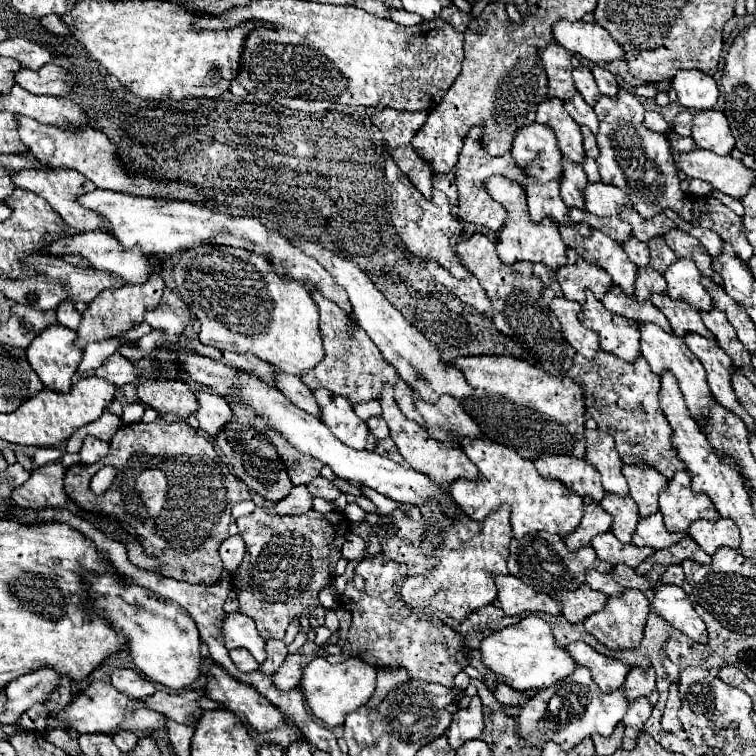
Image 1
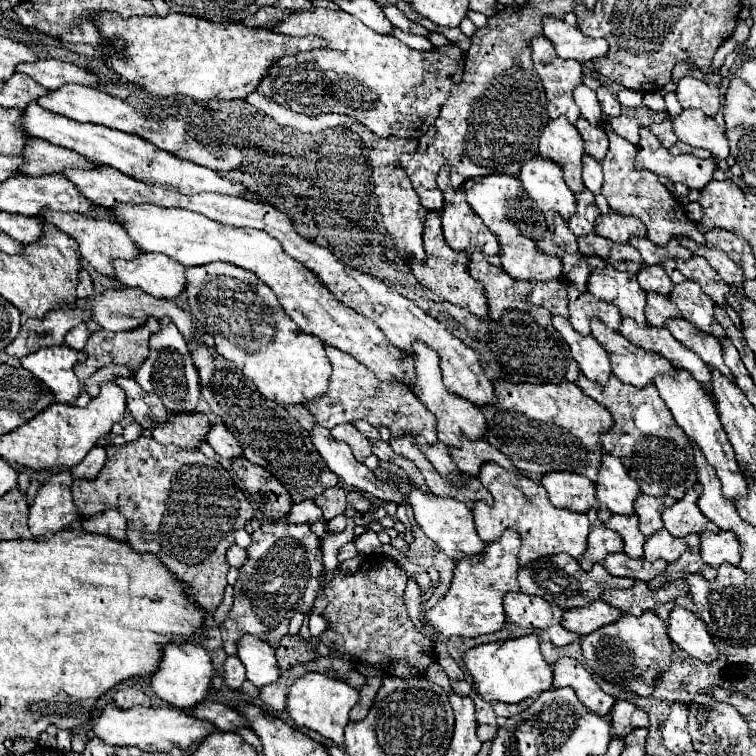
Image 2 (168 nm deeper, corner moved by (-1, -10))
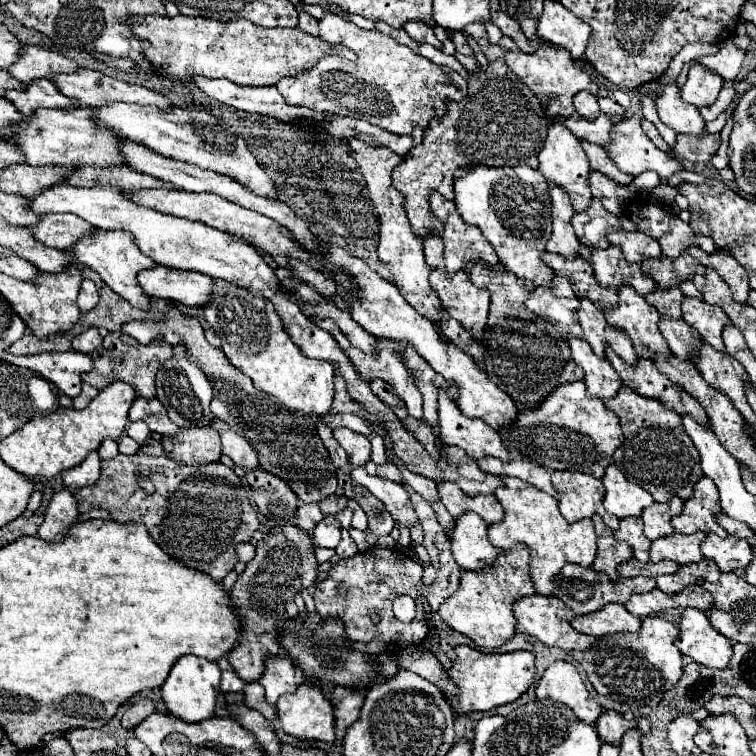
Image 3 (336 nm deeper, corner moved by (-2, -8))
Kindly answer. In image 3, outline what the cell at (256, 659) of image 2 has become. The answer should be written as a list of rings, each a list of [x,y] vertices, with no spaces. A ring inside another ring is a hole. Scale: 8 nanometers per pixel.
[[[281,656],[269,658],[259,684],[265,688],[265,698],[269,704],[275,704],[283,694],[291,694],[293,690],[297,690],[293,662]]]

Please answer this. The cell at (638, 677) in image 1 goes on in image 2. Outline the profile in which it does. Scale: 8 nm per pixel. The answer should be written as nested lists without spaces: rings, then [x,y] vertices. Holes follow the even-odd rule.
[[[618,700],[610,712],[612,716],[612,730],[616,736],[626,736],[634,724],[632,724],[632,714],[638,710],[636,704],[628,702],[628,700]]]

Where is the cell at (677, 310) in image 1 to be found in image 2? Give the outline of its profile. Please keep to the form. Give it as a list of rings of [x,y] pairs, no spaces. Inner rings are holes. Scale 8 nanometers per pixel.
[[[672,318],[672,320],[666,320],[666,328],[672,332],[672,336],[682,342],[686,348],[690,348],[692,352],[696,352],[706,364],[718,368],[724,376],[728,376],[730,380],[732,374],[728,370],[728,366],[724,364],[724,358],[722,358],[722,346],[718,342],[718,338],[714,338],[712,334],[708,332],[702,332],[698,330],[694,324],[686,322],[684,318]]]

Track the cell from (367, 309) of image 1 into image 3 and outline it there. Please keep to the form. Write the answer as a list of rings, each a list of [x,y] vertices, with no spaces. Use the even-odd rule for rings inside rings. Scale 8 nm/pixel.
[[[439,390],[439,426],[439,438],[447,446],[463,448],[473,460],[495,456],[503,462],[509,462],[509,450],[505,450],[501,436],[483,420],[473,420],[461,414],[445,390]]]

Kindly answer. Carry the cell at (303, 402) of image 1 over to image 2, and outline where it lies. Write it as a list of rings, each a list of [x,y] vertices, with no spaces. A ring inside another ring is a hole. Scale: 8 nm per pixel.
[[[314,424],[314,428],[310,430],[310,440],[314,448],[320,452],[320,456],[324,458],[324,462],[328,464],[328,468],[342,482],[346,482],[348,486],[356,486],[364,492],[370,492],[380,500],[402,504],[402,494],[396,492],[396,488],[392,488],[390,484],[378,482],[364,464],[356,462],[356,458],[352,456],[350,448],[344,442],[338,442],[330,436],[328,428]]]

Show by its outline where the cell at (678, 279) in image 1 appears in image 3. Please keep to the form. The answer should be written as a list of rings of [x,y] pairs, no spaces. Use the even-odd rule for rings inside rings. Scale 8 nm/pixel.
[[[685,298],[683,320],[701,334],[705,344],[711,344],[719,352],[725,352],[721,334],[723,334],[723,326],[729,324],[729,318],[725,318],[725,314],[717,306],[711,306],[697,298]]]

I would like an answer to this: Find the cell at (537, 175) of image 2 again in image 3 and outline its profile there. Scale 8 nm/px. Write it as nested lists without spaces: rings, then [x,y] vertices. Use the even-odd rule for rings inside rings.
[[[549,184],[549,194],[553,200],[553,234],[547,242],[547,252],[561,254],[565,258],[575,258],[579,254],[579,238],[571,226],[573,206],[571,198],[559,186]]]

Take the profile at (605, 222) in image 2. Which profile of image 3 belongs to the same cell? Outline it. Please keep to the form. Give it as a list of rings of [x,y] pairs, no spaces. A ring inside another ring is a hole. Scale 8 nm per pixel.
[[[613,232],[607,236],[607,240],[613,246],[619,246],[623,250],[623,256],[627,262],[635,262],[641,264],[645,258],[663,258],[661,254],[661,246],[657,244],[657,240],[649,238],[643,232]]]

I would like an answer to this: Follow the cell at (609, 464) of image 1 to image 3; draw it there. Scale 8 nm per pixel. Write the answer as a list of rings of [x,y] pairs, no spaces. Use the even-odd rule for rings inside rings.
[[[615,464],[605,470],[603,484],[607,488],[603,508],[617,518],[641,516],[641,512],[653,504],[653,496],[641,486],[631,484]]]

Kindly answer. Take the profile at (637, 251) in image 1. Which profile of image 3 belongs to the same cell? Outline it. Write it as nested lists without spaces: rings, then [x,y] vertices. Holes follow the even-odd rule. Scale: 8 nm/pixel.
[[[657,288],[653,294],[647,294],[645,300],[653,308],[657,308],[659,314],[663,314],[667,318],[681,318],[683,292],[679,288],[673,288],[673,290],[661,290],[661,288]]]

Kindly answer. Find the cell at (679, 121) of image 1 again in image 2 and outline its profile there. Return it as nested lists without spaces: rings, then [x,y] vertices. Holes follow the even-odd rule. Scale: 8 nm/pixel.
[[[664,120],[660,124],[650,124],[650,130],[654,136],[658,136],[658,140],[666,146],[666,148],[672,148],[678,140],[676,140],[676,134],[672,132],[672,122],[670,120]]]

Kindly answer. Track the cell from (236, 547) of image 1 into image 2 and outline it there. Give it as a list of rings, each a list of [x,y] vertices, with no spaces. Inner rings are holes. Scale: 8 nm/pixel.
[[[234,544],[234,546],[230,546],[230,550],[226,552],[226,560],[228,560],[230,566],[240,568],[240,566],[246,562],[246,550],[240,548],[238,544]]]

